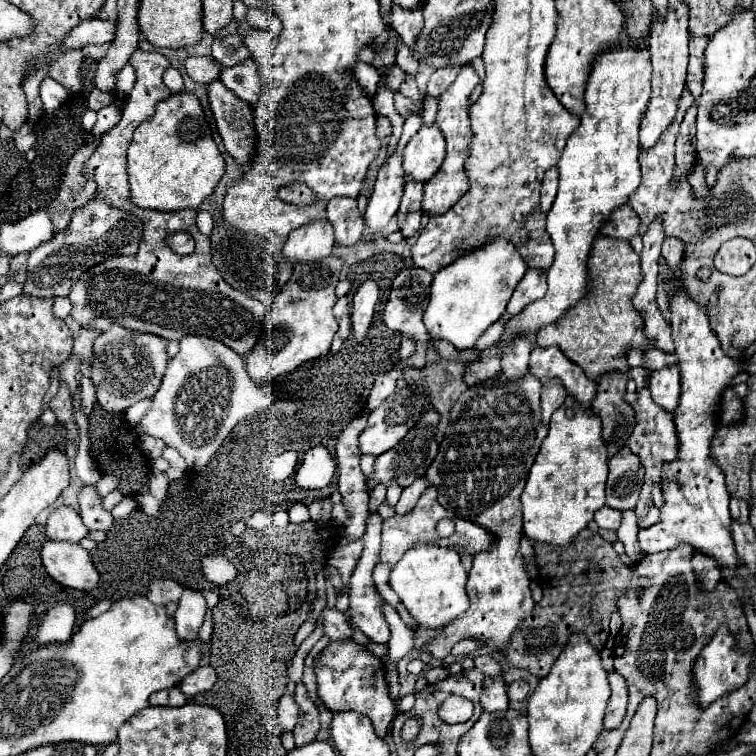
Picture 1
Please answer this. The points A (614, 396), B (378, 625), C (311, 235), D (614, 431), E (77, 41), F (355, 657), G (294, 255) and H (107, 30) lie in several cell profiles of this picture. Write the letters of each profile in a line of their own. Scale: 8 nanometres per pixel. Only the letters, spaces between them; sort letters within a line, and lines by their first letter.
A D
B
C G
E H
F

